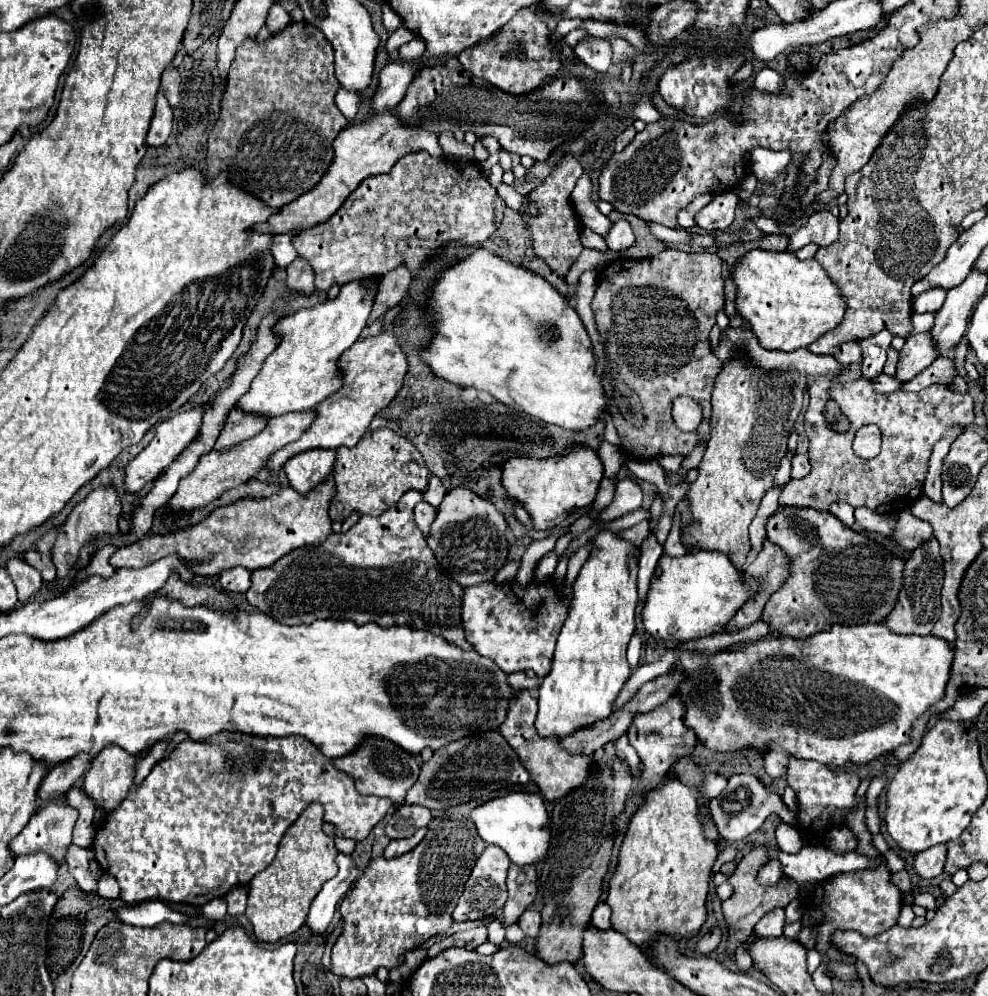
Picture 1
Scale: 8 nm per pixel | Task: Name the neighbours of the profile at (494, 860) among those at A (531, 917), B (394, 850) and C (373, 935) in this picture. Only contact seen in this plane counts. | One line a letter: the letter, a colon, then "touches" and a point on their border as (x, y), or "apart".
A: apart
B: apart
C: touches (465, 883)

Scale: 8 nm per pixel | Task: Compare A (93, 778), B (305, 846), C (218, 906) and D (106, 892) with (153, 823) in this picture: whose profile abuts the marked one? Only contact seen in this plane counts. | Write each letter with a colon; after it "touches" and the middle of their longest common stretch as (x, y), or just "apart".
A: touches (120, 802)
B: touches (287, 829)
C: touches (212, 900)
D: touches (115, 880)

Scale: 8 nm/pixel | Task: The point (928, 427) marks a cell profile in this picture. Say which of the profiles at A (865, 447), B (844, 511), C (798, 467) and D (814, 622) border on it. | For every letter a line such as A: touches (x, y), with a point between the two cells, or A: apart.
A: touches (881, 441)
B: touches (841, 501)
C: touches (809, 464)
D: touches (803, 507)

